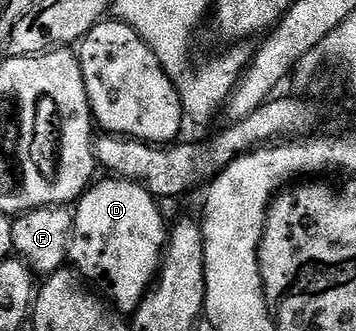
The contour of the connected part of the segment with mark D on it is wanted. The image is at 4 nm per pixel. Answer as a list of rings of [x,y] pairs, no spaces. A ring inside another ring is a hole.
[[[105,179],[91,183],[73,205],[74,225],[66,258],[73,271],[77,272],[87,285],[97,289],[119,313],[132,314],[150,291],[150,285],[158,279],[162,254],[166,251],[168,223],[166,224],[161,210],[158,209],[159,201],[143,184],[139,184],[137,180]]]

